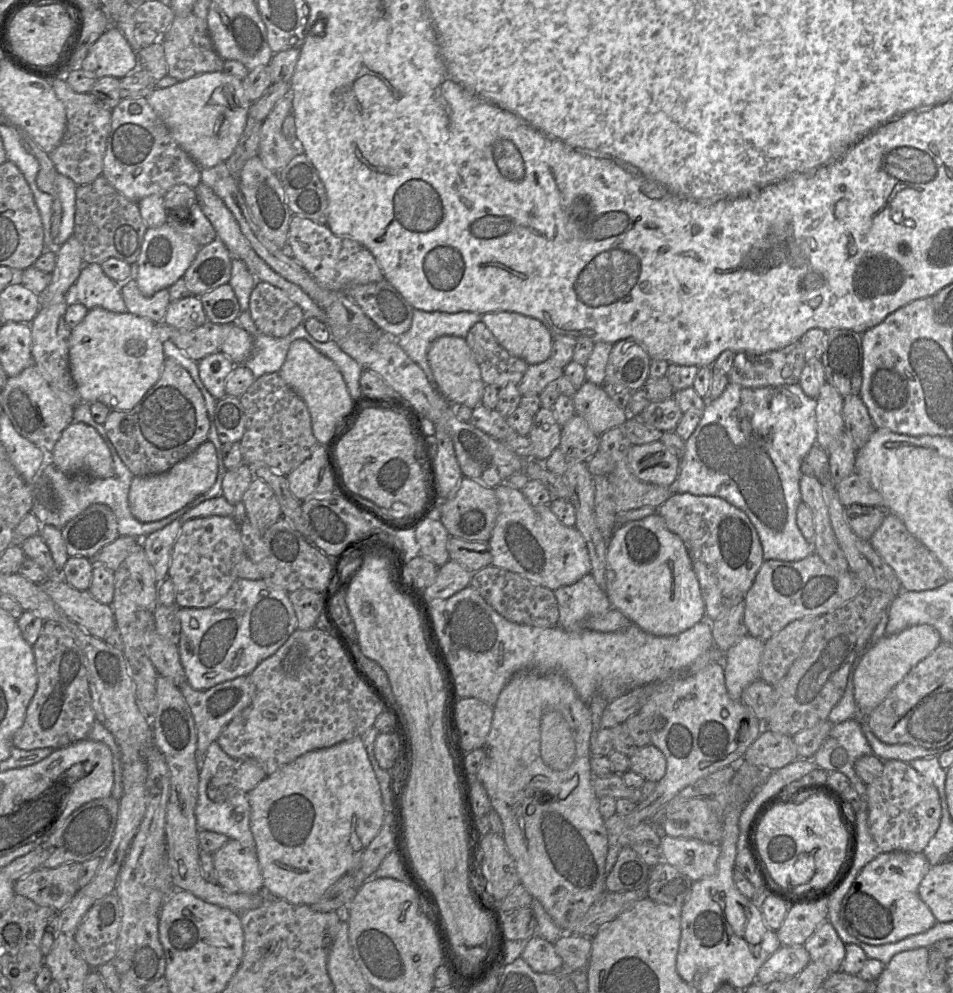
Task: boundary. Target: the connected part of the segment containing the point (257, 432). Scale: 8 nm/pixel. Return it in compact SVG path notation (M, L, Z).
M278 372L256 378L239 400L245 414L245 431L239 443L243 461L252 470L269 466L287 476L316 449L319 442L312 431L308 407Z

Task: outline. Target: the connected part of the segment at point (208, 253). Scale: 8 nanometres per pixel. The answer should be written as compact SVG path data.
M220 239L202 247L183 278L192 295L199 297L230 281L231 254Z

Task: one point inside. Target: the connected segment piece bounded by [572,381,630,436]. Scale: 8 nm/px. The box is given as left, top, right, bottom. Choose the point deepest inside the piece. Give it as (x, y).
(591, 401)

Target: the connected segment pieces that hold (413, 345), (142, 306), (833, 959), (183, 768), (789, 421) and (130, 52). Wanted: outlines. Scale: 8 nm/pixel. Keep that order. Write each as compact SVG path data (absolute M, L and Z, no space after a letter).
M414 309L409 330L392 339L421 367L427 379L434 384L433 372L427 358L430 344L444 335L465 338L481 317L482 315L474 312L426 312Z
M131 278L121 286L121 294L127 311L138 317L146 318L162 326L170 304L168 289L162 289L153 296L144 296L138 289L136 280Z
M824 921L803 945L813 962L821 962L830 973L839 972L845 957L845 944L831 923Z
M158 675L156 679L157 709L151 718L153 744L163 754L170 774L170 793L166 808L166 843L168 864L176 889L188 891L201 900L231 910L238 915L262 905L266 892L231 893L218 883L204 879L201 871L198 846L198 825L195 808L198 796L199 757L197 756L197 730L191 710L180 688L169 678Z
M729 382L719 398L714 401L707 400L707 406L699 425L686 441L685 453L680 460L680 470L674 484L673 493L679 492L698 496L719 497L745 512L758 533L763 548L764 561L781 560L794 562L808 557L815 552L814 546L805 539L797 525L797 508L803 502L800 491L801 464L803 458L811 447L816 444L817 440L816 407L817 400L808 397L802 391L799 384L781 387L746 388Z
M109 26L89 48L80 67L97 78L112 76L121 79L140 65L136 52L122 32L115 26Z

